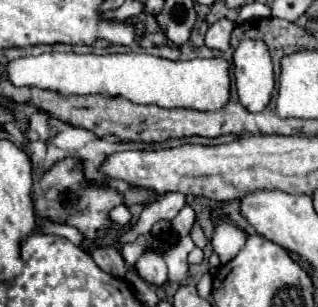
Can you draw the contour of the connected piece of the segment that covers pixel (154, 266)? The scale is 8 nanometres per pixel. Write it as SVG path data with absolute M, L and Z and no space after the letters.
M144 252L138 262L136 262L136 272L150 284L162 286L168 280L168 270L166 270L166 262L162 256L158 256L156 252Z

